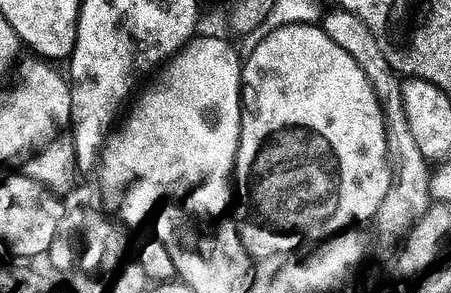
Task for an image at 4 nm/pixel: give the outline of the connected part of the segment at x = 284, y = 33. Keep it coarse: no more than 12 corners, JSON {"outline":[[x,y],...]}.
{"outline":[[319,24],[247,54],[234,185],[270,252],[375,219],[385,113]]}

